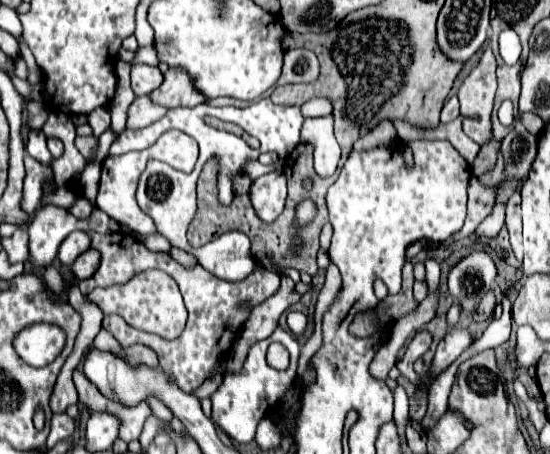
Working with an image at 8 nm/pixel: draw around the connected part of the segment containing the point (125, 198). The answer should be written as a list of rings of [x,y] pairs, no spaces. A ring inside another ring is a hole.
[[[145,150],[127,152],[127,154],[121,154],[121,156],[107,156],[101,162],[101,182],[99,182],[99,194],[97,194],[97,206],[105,214],[109,214],[119,224],[127,224],[129,228],[133,228],[141,234],[153,234],[155,232],[153,220],[137,206],[137,200],[135,200],[137,182],[139,182],[139,176],[143,174],[143,168],[145,168],[147,160],[149,158],[147,158]]]

